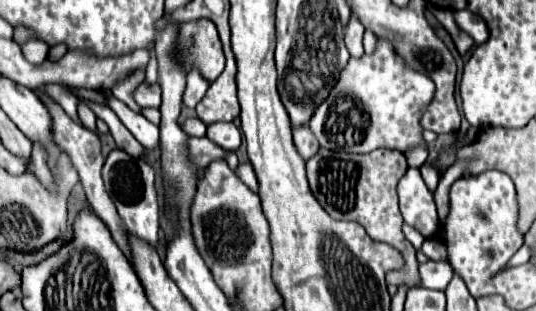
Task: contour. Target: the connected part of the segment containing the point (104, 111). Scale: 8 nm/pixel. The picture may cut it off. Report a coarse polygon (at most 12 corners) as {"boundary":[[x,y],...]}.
{"boundary":[[101,104],[91,110],[105,120],[117,148],[133,158],[141,158],[145,148],[133,140],[133,134],[121,124],[117,114]]}

